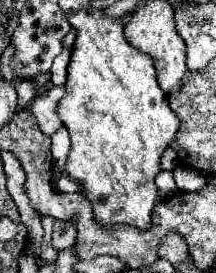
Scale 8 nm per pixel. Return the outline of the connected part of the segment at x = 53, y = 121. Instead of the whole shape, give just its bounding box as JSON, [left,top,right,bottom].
[23,86,65,136]

